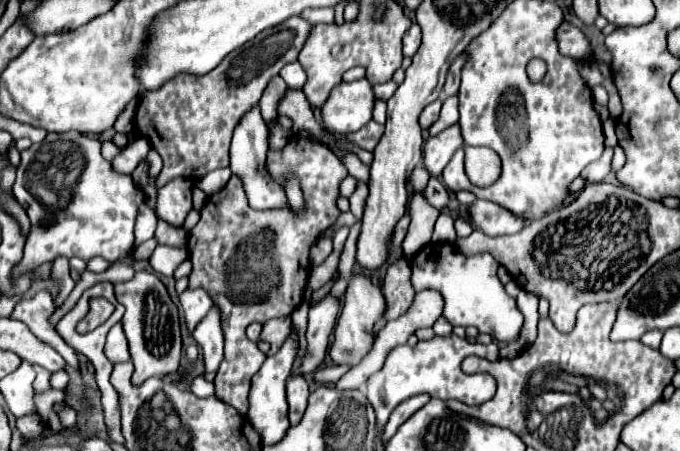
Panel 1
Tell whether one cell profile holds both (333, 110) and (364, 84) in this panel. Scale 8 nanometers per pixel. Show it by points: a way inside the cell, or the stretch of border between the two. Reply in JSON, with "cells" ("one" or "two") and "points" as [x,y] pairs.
{"cells":"one","points":[[345,101]]}

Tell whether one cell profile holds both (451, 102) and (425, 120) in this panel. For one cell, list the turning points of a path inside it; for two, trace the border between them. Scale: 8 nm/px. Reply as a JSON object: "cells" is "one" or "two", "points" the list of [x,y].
{"cells":"two","points":[[429,130],[431,125],[439,119],[443,98]]}

